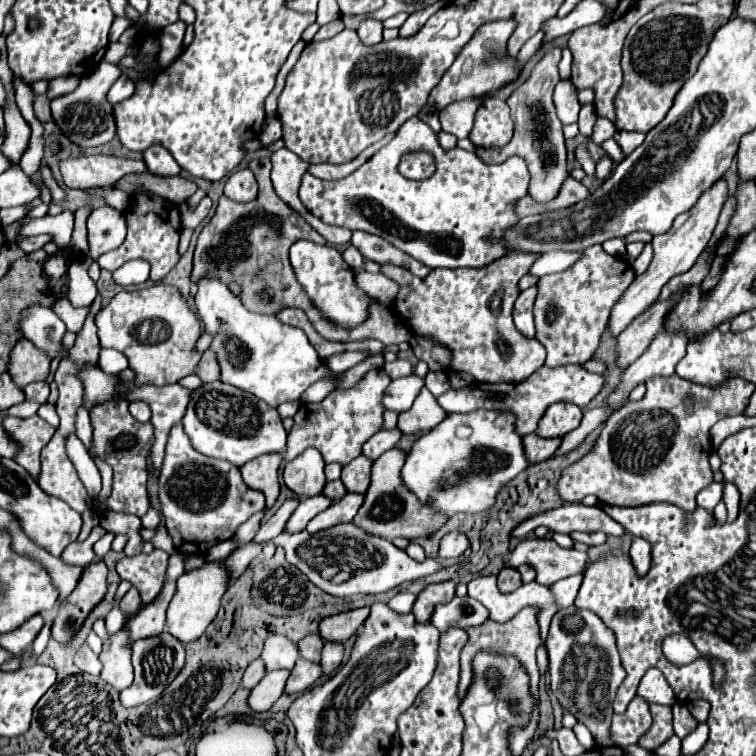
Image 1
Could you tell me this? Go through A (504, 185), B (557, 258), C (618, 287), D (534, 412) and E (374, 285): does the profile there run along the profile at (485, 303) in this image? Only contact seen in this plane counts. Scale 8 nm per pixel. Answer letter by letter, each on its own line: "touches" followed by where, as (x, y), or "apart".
A: touches (469, 266)
B: touches (531, 264)
C: touches (543, 346)
D: touches (510, 381)
E: touches (395, 282)

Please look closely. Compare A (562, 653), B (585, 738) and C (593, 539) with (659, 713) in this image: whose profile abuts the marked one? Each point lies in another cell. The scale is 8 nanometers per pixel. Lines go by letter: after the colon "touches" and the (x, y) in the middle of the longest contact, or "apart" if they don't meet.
A: apart
B: apart
C: apart

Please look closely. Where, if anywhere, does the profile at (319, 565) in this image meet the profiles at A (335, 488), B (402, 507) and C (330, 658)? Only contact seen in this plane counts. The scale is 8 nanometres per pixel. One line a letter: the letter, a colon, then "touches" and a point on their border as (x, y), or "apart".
A: apart
B: touches (369, 533)
C: apart

